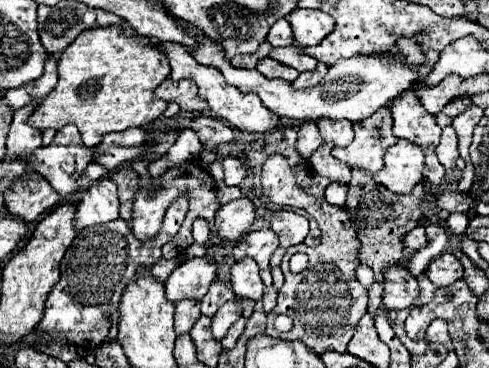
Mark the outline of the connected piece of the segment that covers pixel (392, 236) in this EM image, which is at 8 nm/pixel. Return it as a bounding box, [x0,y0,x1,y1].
[345,169,471,283]

